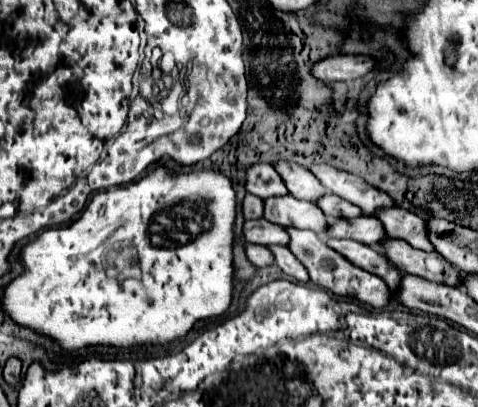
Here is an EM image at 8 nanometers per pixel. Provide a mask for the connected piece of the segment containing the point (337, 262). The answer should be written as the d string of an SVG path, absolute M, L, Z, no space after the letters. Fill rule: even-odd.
M287 228L289 236L291 236L291 242L289 242L289 250L303 262L303 266L309 270L309 276L311 280L325 288L325 290L331 290L333 294L337 296L349 296L349 298L355 298L363 304L369 304L373 308L385 308L389 306L391 302L391 290L383 284L383 280L379 280L379 276L363 270L363 268L357 268L355 264L347 262L339 252L335 252L333 248L329 248L325 244L325 240L321 240L315 232L311 230L297 230L297 228Z

